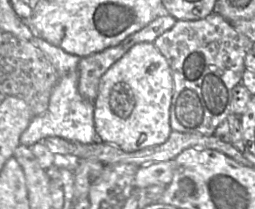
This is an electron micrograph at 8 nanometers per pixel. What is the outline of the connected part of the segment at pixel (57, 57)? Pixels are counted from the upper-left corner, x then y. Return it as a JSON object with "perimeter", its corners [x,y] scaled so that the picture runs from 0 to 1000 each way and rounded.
{"perimeter":[[[133,167],[118,191],[129,215],[149,225],[227,344],[227,392],[196,459],[196,483],[180,531],[133,555],[114,603],[78,651],[78,689],[106,703],[192,651],[251,660],[275,679],[357,689],[388,665],[369,598],[369,498],[329,474],[306,435],[306,301],[310,268],[263,254],[161,177]]]}

